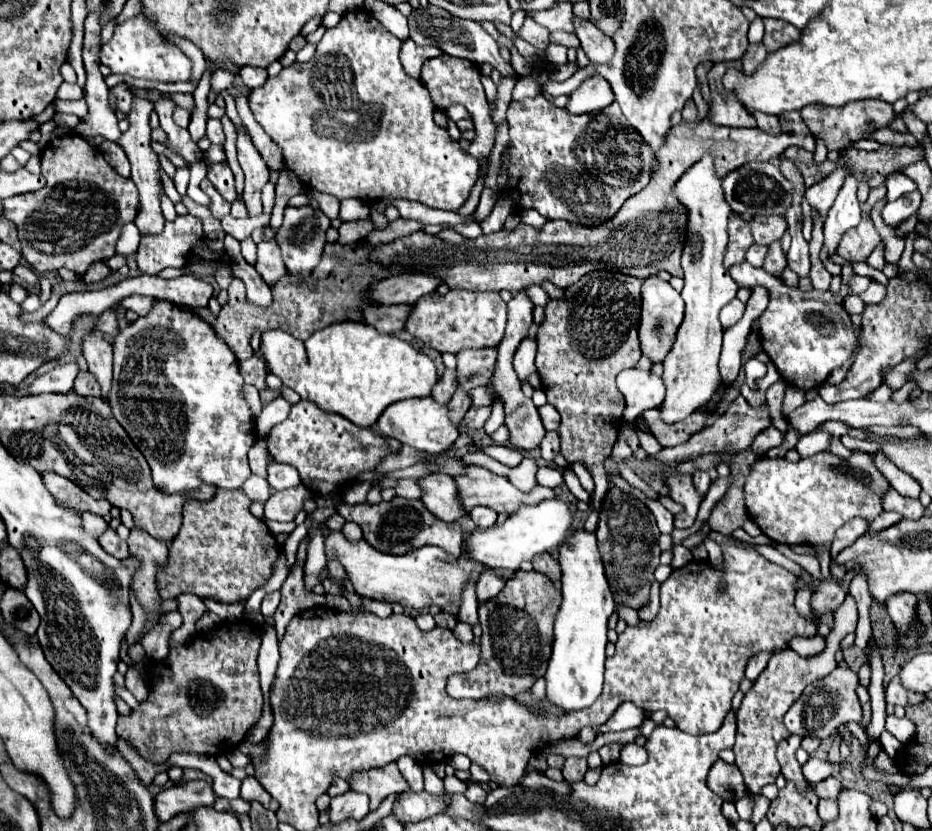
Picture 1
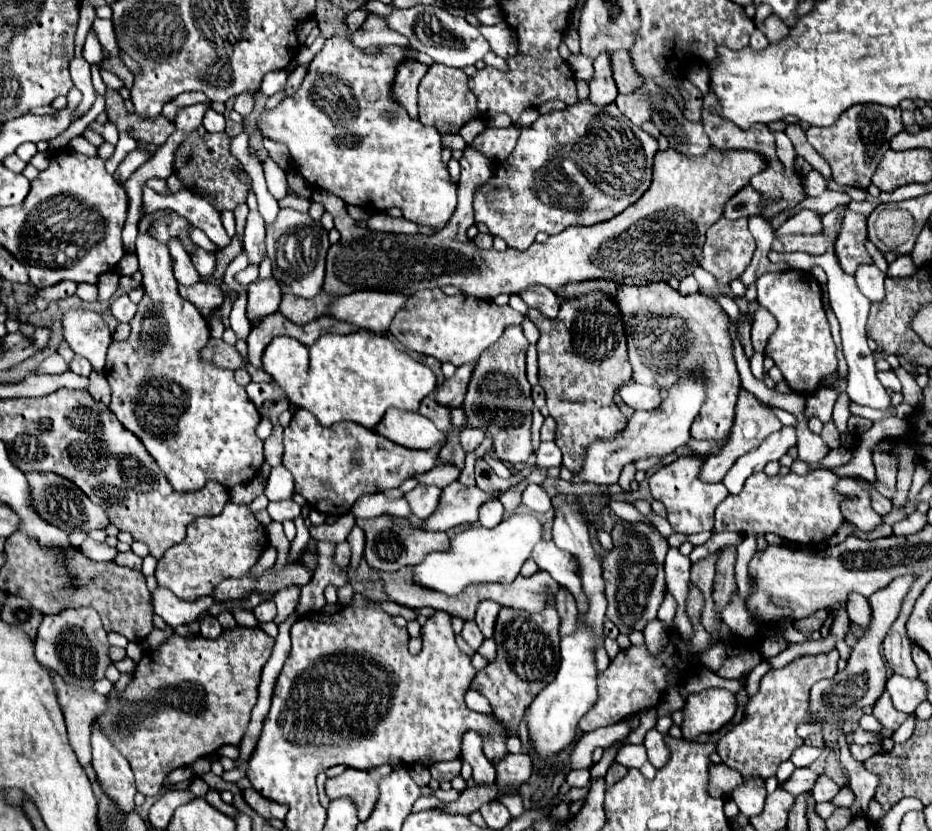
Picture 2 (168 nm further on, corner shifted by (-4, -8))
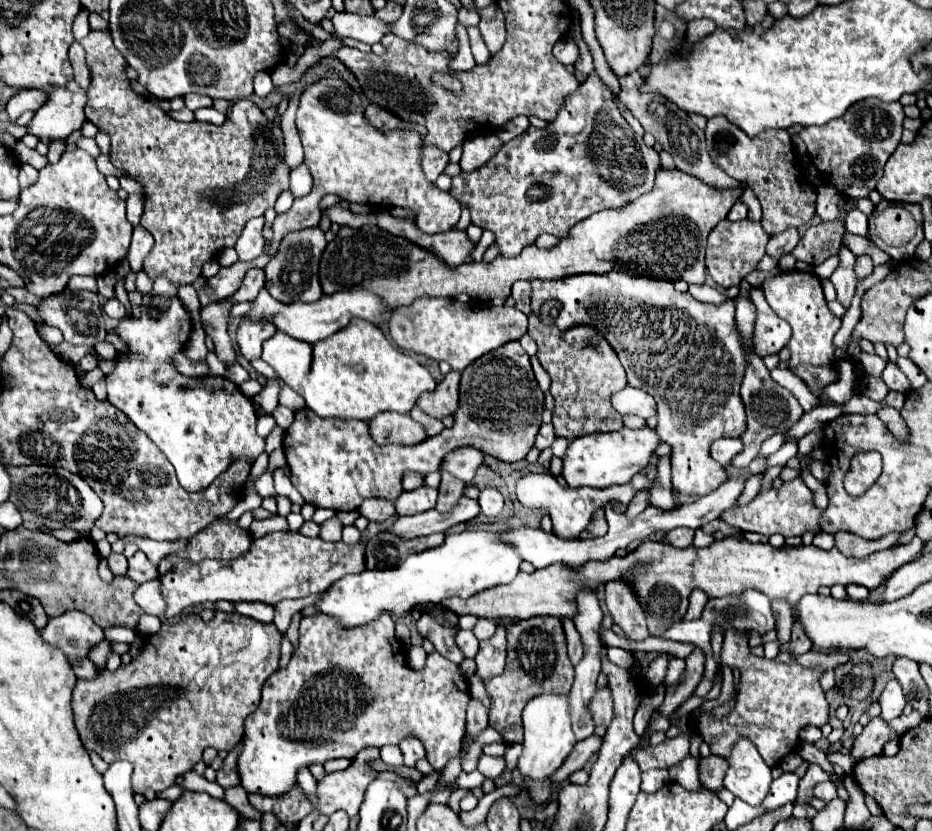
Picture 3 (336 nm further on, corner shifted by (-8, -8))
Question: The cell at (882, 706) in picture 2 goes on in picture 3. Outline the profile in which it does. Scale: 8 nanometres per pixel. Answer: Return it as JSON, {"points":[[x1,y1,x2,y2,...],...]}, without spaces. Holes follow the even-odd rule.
{"points":[[874,717,870,719,870,723,864,727,864,731,856,737,856,743,852,747,852,757,856,761,866,759,866,757,874,757,882,753,882,747,886,741,892,739,900,739,900,733,894,731,886,721,882,721,882,717]]}

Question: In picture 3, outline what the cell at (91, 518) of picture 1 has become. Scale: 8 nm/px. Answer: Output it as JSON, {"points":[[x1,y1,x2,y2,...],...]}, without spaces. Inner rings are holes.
{"points":[[112,551,112,553,108,555,108,567,110,567,110,571,112,571,114,575,124,575,126,569,128,569,128,561,126,561,124,555,118,555,118,553]]}

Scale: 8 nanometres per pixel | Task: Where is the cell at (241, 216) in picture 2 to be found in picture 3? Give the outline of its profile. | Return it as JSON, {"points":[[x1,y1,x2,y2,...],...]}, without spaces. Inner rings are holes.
{"points":[[224,299,224,301,214,301,208,307,200,309,202,329,212,339,218,359,224,361,226,365,236,361,236,353,232,349,232,339,228,335,228,319,230,319,232,307,234,307,234,301]]}

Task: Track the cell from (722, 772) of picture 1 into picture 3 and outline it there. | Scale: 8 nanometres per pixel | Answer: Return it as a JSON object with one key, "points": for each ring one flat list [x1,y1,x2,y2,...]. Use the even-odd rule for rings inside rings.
{"points":[[710,755,706,759,700,759,700,783,710,791,720,791,722,777,726,775,726,759,718,755]]}

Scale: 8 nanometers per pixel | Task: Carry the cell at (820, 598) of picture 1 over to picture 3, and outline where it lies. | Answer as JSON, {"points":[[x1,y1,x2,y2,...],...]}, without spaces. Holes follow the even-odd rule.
{"points":[[794,623,792,627,792,639,790,639,790,649,792,653,806,653,812,649,812,641,806,637,806,633,802,633,802,627,798,623]]}

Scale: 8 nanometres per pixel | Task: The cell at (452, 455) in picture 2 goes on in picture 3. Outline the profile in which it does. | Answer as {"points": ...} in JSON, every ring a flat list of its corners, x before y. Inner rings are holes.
{"points":[[444,469,440,473,442,473,442,479,440,479,440,487,438,487,438,503,436,503,436,509,440,513,446,513,462,497,466,485,464,485,464,481,458,481,454,475,446,473]]}

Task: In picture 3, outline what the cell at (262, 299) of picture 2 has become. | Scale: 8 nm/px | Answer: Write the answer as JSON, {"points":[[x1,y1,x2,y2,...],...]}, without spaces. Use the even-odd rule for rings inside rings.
{"points":[[242,321,236,333,236,341,240,343,242,355,252,361,260,357,262,353,262,343,270,339,276,333,274,325,270,321]]}

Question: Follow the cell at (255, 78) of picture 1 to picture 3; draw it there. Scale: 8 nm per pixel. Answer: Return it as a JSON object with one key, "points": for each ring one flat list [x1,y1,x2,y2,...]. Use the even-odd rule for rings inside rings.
{"points":[[90,31,80,45,86,51,86,61,92,75,86,119,110,135,110,161,114,167,128,171,130,177,144,185,144,213,140,225,154,235,156,243,150,255,144,259,142,269,152,279,158,277,158,273,166,273,174,285,194,283,196,277,200,277,204,261,214,257,214,253,220,249,234,247,246,221,262,217,268,207,274,207,278,195,288,189,290,169,284,165,284,141,278,139,278,143,268,143,268,137,262,137,262,143,258,141,258,133,268,127,268,119,250,99,238,99,232,105,232,115,221,126,200,121,174,121,170,115,130,89,124,73,126,61,112,45,108,31]]}

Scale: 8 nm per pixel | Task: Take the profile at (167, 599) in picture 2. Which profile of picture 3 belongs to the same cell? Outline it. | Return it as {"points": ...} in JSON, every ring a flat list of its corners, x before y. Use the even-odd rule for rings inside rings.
{"points":[[154,579,154,581,142,583,136,589,134,601,144,609,144,613,156,615,156,617,164,617,166,615,166,599,162,597,160,587,162,587,162,583,158,579]]}

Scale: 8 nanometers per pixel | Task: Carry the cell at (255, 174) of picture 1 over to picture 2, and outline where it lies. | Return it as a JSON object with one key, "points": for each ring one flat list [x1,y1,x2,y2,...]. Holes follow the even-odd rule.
{"points":[[250,211,246,231,244,231,244,249,248,255,248,265,260,265,262,263,262,257,266,253,264,237,266,237,264,219,260,217,258,211]]}

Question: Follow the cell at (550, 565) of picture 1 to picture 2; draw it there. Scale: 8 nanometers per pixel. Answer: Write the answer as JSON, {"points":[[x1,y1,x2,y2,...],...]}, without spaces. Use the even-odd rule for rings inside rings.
{"points":[[560,587,556,595,556,609,560,615,560,635,572,635,576,631,576,603,568,589]]}

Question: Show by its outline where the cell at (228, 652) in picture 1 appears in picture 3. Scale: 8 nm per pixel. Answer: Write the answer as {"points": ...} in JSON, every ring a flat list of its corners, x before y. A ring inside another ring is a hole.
{"points":[[216,611,214,619,210,623,204,623,202,619,188,619,176,625,168,625,164,623,162,629,152,635,148,639,148,643,142,647,142,653,138,655,136,661,132,661,130,665,120,665,116,673,108,673,106,669,98,669,98,677,94,681,78,681,74,687,74,695,72,695,72,709,74,709,74,723,76,729,80,733,80,739,84,743,86,749,96,751,106,763,124,759,130,761,134,765,134,773,132,773,132,789,134,793,144,793,146,789,152,789,154,793,160,793,164,789,168,789,178,775,190,771,202,757,202,751,206,747,214,747,214,749,226,749,232,751,244,737,244,721,250,713,254,713,254,709,258,709,260,705,260,693,262,693,262,685,266,683,266,679,278,669,278,661,280,661,280,639,282,633,276,629,274,623,258,623,250,617,244,617,240,613,224,613,224,611]]}

